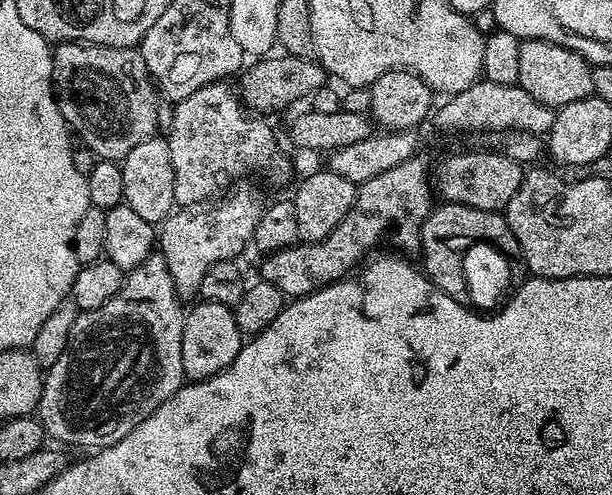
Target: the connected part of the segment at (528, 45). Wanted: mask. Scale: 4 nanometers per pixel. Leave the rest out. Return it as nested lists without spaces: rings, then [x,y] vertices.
[[[521,40],[517,84],[527,90],[535,102],[543,102],[548,108],[556,110],[593,95],[593,69],[594,65],[567,46],[559,46],[549,40]]]

